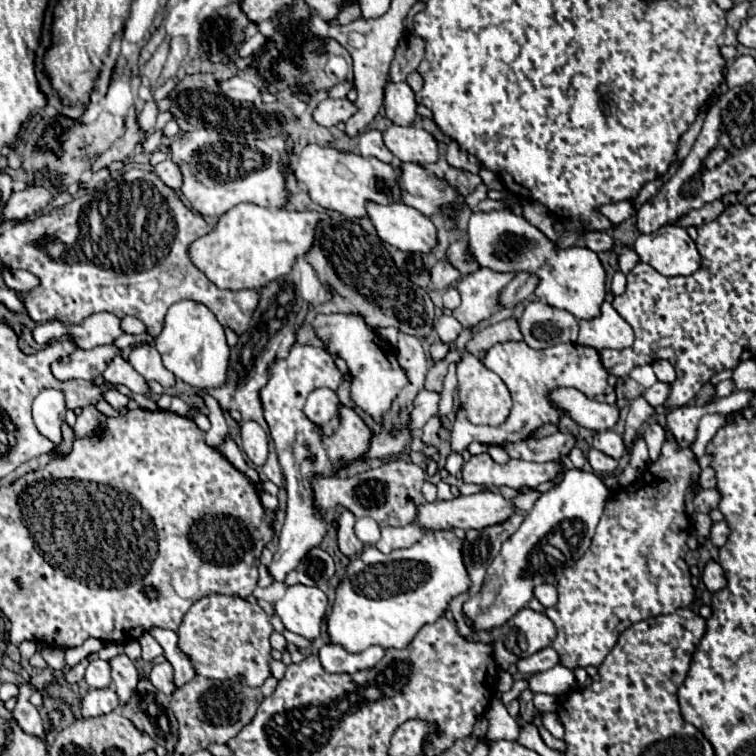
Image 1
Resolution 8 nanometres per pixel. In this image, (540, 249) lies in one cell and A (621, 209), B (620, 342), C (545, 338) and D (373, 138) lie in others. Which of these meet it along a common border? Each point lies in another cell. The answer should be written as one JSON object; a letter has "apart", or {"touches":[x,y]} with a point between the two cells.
{"A":"apart","B":{"touches":[593,318]},"C":{"touches":[559,308]},"D":"apart"}

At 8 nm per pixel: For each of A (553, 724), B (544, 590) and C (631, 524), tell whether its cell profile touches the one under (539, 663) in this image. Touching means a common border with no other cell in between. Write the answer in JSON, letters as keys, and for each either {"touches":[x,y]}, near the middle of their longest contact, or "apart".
{"A":"apart","B":"apart","C":{"touches":[556,652]}}

